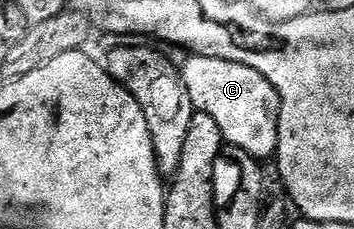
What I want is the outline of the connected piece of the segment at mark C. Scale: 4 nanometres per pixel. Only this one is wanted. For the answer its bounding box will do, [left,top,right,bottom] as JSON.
[182,55,280,161]

